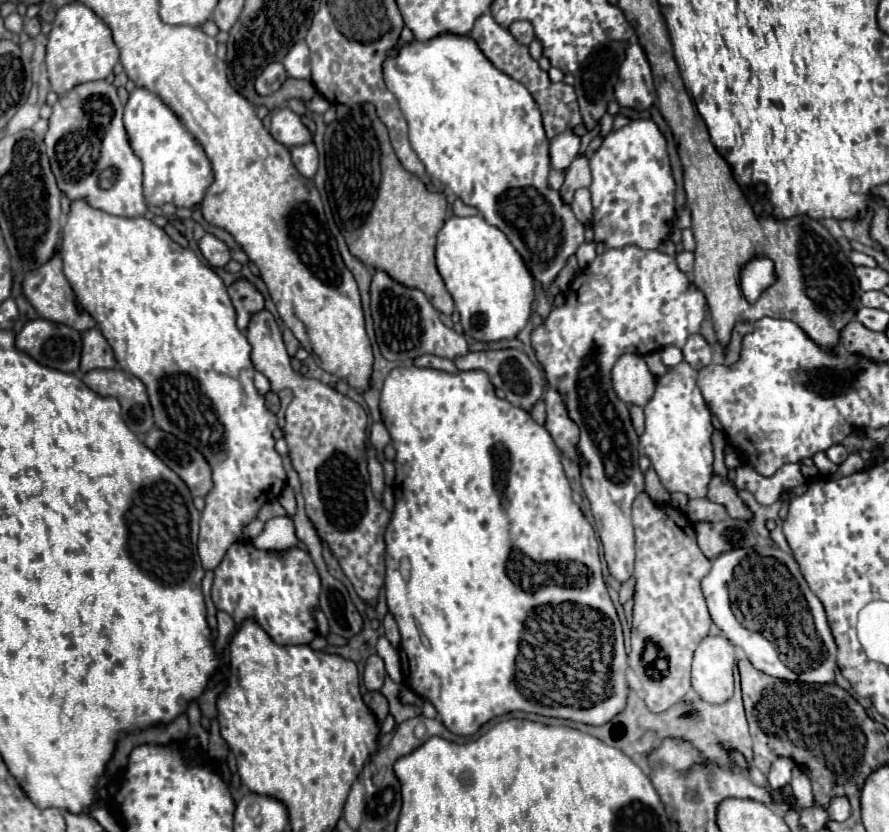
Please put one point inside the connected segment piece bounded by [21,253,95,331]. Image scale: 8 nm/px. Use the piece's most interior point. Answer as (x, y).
(46, 288)

